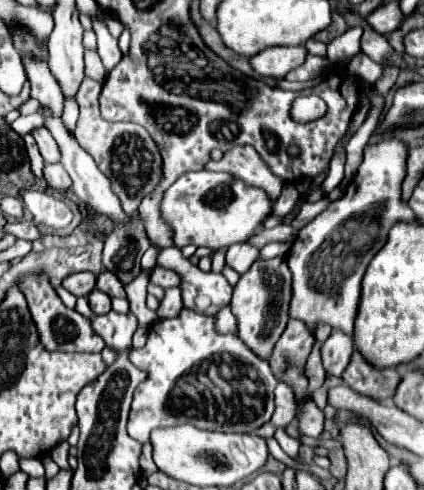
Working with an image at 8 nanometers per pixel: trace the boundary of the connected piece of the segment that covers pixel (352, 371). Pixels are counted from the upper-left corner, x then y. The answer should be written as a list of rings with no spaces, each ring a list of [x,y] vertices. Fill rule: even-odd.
[[[354,351],[346,371],[342,373],[342,379],[350,389],[366,397],[388,401],[392,397],[392,391],[396,391],[396,383],[400,383],[400,373],[394,367],[376,369],[362,357],[362,353]]]

